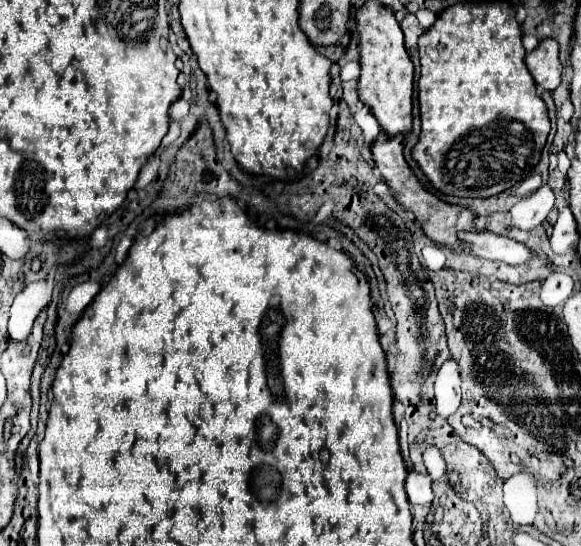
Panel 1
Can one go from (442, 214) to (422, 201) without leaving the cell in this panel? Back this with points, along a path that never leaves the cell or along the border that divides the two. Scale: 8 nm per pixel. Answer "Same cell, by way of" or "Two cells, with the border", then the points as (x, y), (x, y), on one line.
Same cell, by way of (429, 211)

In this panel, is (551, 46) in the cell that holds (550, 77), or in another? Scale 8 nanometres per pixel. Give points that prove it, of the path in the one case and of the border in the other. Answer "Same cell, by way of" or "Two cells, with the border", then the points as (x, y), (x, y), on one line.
Same cell, by way of (548, 58)

